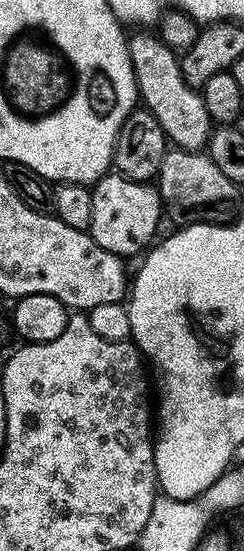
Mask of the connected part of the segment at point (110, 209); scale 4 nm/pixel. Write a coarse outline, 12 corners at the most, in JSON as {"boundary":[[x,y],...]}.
{"boundary":[[107,174],[90,188],[89,234],[127,258],[164,221],[153,183]]}

